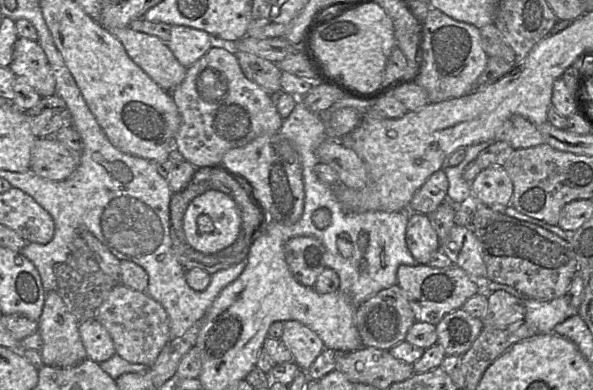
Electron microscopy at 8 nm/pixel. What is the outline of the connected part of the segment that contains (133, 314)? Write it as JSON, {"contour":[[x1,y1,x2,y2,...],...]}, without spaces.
{"contour":[[117,284,97,310,98,320,110,334,116,354,134,364,152,367,169,339,169,318,160,303,146,292]]}

